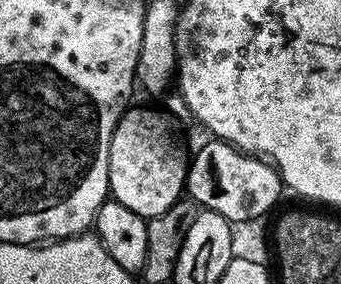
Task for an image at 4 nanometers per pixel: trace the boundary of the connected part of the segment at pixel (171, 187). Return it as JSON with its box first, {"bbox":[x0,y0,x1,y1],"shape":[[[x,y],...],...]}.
{"bbox":[109,110,189,220],"shape":[[[130,110],[120,117],[111,137],[109,190],[114,201],[150,220],[179,201],[185,190],[189,158],[183,155],[178,136],[161,115],[151,110]]]}

